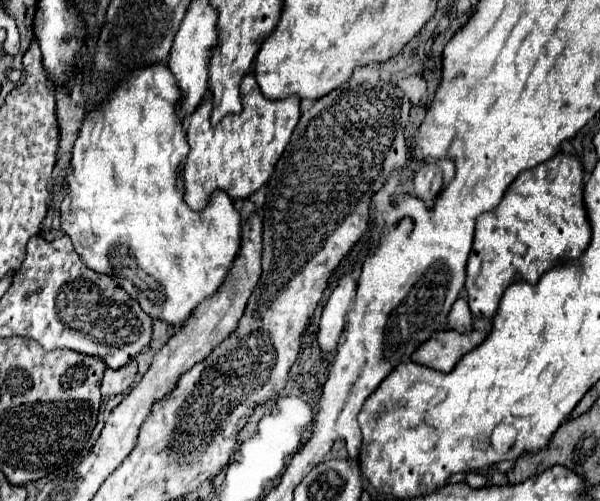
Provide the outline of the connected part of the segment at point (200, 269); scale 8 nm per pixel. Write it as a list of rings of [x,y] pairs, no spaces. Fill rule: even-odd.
[[[156,62],[156,64],[150,64],[146,68],[144,66],[136,68],[126,78],[122,78],[116,84],[116,88],[108,94],[108,98],[100,102],[96,112],[88,114],[88,118],[84,120],[84,124],[80,128],[78,140],[76,140],[74,150],[72,150],[72,160],[70,160],[72,172],[68,172],[68,176],[66,176],[66,186],[68,186],[66,196],[60,204],[62,230],[64,230],[64,234],[68,234],[72,238],[72,244],[74,244],[78,256],[82,258],[82,262],[90,270],[96,270],[100,274],[108,274],[112,280],[116,280],[120,288],[124,288],[134,300],[140,302],[140,308],[150,318],[158,318],[158,320],[164,320],[164,322],[174,324],[174,326],[180,326],[182,320],[186,320],[186,316],[190,316],[190,312],[194,310],[194,304],[202,302],[204,298],[212,296],[218,290],[218,284],[222,284],[222,276],[226,276],[226,268],[230,268],[230,264],[234,262],[234,256],[238,252],[238,240],[240,240],[240,214],[234,210],[232,198],[226,196],[226,192],[214,190],[212,202],[206,204],[204,210],[192,210],[182,200],[182,188],[178,188],[178,180],[180,180],[178,170],[180,170],[180,164],[186,160],[188,142],[186,142],[186,130],[184,130],[184,126],[182,126],[182,122],[178,120],[178,114],[176,114],[178,100],[180,100],[178,90],[180,88],[176,84],[176,78],[168,70],[166,62]]]

